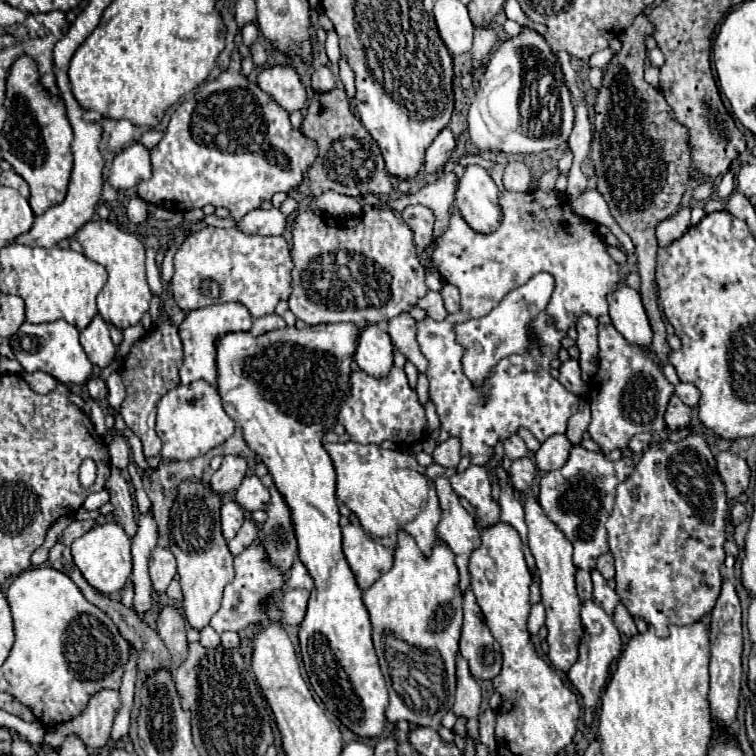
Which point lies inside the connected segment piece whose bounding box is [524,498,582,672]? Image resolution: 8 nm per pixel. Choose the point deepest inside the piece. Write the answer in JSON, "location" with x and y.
{"location":[553,554]}

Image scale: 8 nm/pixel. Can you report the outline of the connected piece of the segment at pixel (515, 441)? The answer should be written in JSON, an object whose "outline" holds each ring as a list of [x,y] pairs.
{"outline":[[[512,434],[506,442],[504,442],[504,452],[510,460],[518,460],[518,458],[526,458],[526,456],[532,456],[530,450],[526,448],[524,440],[518,436],[518,434]]]}

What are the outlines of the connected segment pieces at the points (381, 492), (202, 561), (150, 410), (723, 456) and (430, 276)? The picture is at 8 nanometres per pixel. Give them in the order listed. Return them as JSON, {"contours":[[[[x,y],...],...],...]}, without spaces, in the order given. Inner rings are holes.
{"contours":[[[[324,444],[336,470],[336,496],[360,520],[362,528],[372,538],[382,538],[386,548],[396,548],[398,532],[404,530],[418,542],[422,554],[428,558],[436,542],[436,526],[442,518],[442,508],[436,496],[434,482],[426,476],[426,468],[416,462],[412,454],[384,450],[376,444]]],[[[184,482],[178,488],[178,496],[170,512],[170,552],[176,556],[184,594],[180,608],[186,616],[186,622],[196,630],[208,626],[210,618],[220,608],[226,584],[230,584],[234,578],[232,554],[220,530],[220,504],[220,496],[216,496],[208,484]]],[[[164,318],[160,324],[156,324],[134,348],[132,354],[126,360],[126,366],[120,370],[120,374],[126,378],[126,398],[120,406],[120,416],[124,418],[126,426],[142,440],[144,446],[144,456],[158,456],[160,454],[160,438],[156,436],[154,424],[156,424],[156,402],[172,388],[180,384],[178,380],[178,368],[182,360],[182,342],[178,336],[178,328],[170,324],[168,318]],[[140,354],[144,368],[140,368]]],[[[720,452],[716,456],[716,470],[720,480],[724,482],[728,500],[736,500],[742,492],[746,492],[750,482],[750,470],[746,460],[742,460],[738,454]]],[[[425,269],[426,272],[426,285],[432,291],[440,291],[443,287],[443,279],[438,271]]]]}

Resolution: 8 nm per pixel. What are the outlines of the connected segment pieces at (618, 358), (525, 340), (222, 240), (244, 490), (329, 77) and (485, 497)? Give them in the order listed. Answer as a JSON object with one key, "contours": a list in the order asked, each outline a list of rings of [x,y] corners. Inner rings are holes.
{"contours":[[[[612,324],[598,326],[598,344],[600,364],[590,388],[592,422],[588,432],[600,446],[600,452],[610,454],[616,448],[626,450],[630,438],[638,432],[660,432],[666,428],[664,412],[674,386],[664,378],[660,366],[650,358],[650,354],[628,344]]],[[[546,272],[536,274],[528,284],[512,290],[488,316],[482,316],[478,320],[468,320],[464,324],[456,324],[456,336],[460,344],[464,344],[464,374],[474,382],[480,384],[480,380],[486,380],[492,374],[492,366],[510,354],[522,354],[528,352],[530,346],[538,342],[538,338],[530,332],[532,320],[546,308],[550,296],[552,296],[554,280]]],[[[206,226],[204,230],[188,234],[188,238],[178,248],[174,256],[174,276],[170,286],[172,286],[174,302],[184,312],[192,312],[204,306],[214,306],[224,302],[238,302],[250,310],[252,318],[260,318],[272,314],[280,300],[288,300],[292,292],[288,280],[290,270],[292,270],[290,248],[282,236],[248,236],[242,234],[236,226],[234,228]]],[[[254,474],[254,476],[246,476],[242,480],[242,484],[238,486],[238,490],[234,494],[234,500],[248,512],[266,510],[270,494],[268,494],[268,488],[264,488],[260,478]]],[[[322,66],[322,68],[314,70],[312,90],[314,92],[330,92],[332,88],[336,88],[336,76],[332,74],[332,70],[328,66]]],[[[468,466],[466,472],[458,474],[458,478],[450,478],[452,490],[458,496],[464,496],[472,508],[478,514],[476,528],[488,528],[494,526],[500,520],[500,506],[492,498],[492,488],[490,488],[490,478],[486,468],[472,468]]]]}

